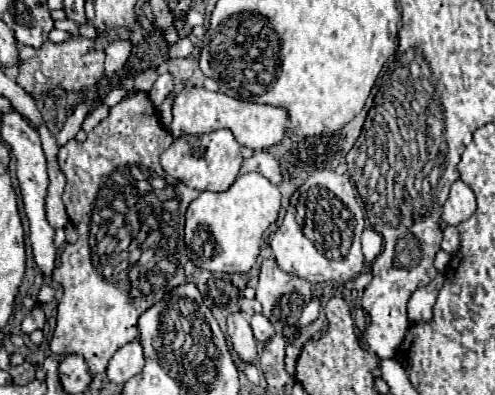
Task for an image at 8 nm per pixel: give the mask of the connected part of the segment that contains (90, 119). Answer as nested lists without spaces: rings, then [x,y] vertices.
[[[105,104],[99,105],[82,123],[81,129],[89,133],[103,118],[107,117],[109,107]]]

